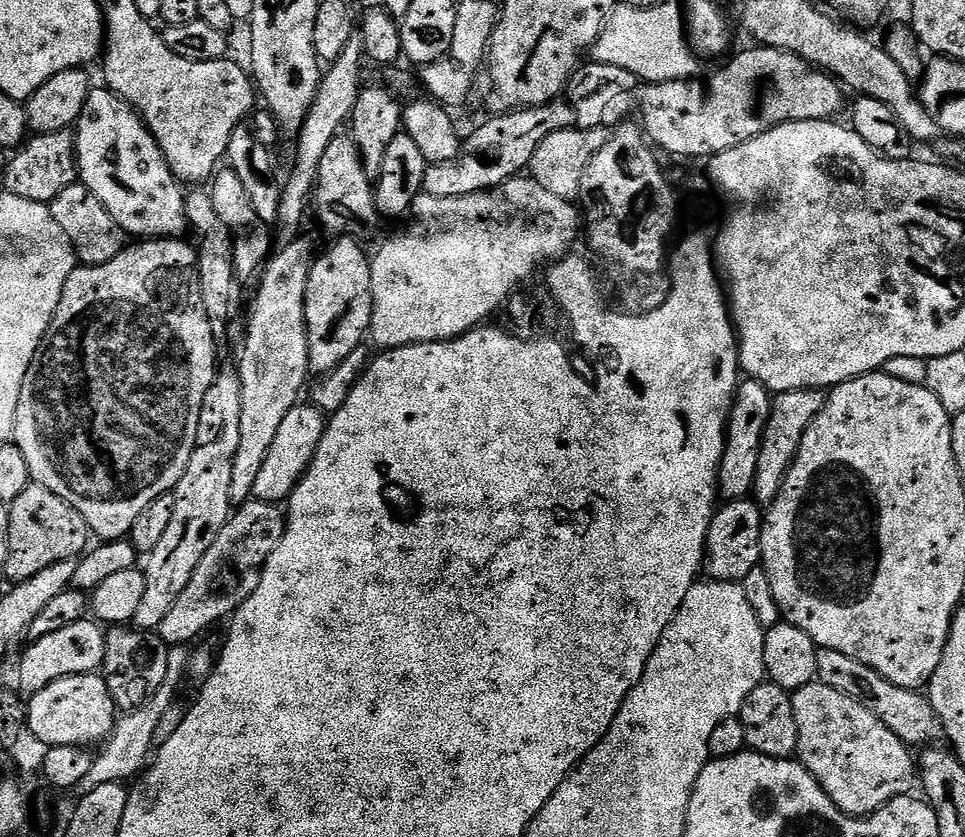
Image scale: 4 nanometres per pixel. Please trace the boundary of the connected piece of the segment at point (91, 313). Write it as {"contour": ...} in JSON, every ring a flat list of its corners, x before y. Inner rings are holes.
{"contour":[[144,238,129,243,120,251,118,258,110,258,110,262,74,269,70,278,66,278,58,310,22,382,12,440,18,450,22,450,22,458,26,458,26,466,30,466,33,481,58,494,58,498,70,502,70,506,74,506,74,510,86,518,89,533,93,537,100,536,96,538,101,541,125,539,131,533,134,522,138,522,138,514,142,514,142,510,150,507,158,497,169,495,182,474,186,474,186,466,190,466,190,458,200,438,202,402,218,375,218,347,203,304,197,249,186,241,184,238]]}

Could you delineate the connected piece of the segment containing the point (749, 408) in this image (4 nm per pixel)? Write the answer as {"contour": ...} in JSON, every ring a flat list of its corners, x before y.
{"contour":[[751,378,741,379,732,412,728,416,728,434,724,437,724,457,720,463,718,492,725,501,743,500,754,486,754,474,758,474,758,454,762,450,762,434,766,422,770,422,773,393,762,382]]}

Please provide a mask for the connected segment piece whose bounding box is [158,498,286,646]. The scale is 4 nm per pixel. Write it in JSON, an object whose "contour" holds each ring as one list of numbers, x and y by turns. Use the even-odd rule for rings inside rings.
{"contour":[[249,499,241,503,228,517,222,534,214,538,214,546,206,552,194,572,186,590,182,592,174,610,162,618,160,637,169,646,188,644,196,640,211,624,233,615,254,594,260,581,264,563,274,554,282,542,286,527,286,512,280,504,268,504,265,500]]}

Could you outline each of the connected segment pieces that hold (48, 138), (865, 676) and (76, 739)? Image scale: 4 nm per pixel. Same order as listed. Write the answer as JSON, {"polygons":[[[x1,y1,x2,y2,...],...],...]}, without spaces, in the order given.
{"polygons":[[[67,128,66,130,54,130,54,134,33,135,19,148,15,149,8,157,6,174,2,178,2,184,4,184,3,191,9,196,17,196,18,198,26,198,30,202,51,205,52,200,58,198,58,194,62,194,62,190,66,190,66,186,77,183,77,180,76,134,72,128]],[[816,649,816,680,866,706,866,710,873,712,903,744,928,746,941,739,940,719,927,695,921,694,915,688,894,686,894,682,882,678,878,670,854,658,846,658,846,654,838,654,838,650]],[[103,675,58,678,33,696,28,700,28,732,45,740,45,745,96,746,107,741,118,727,116,702]]]}

